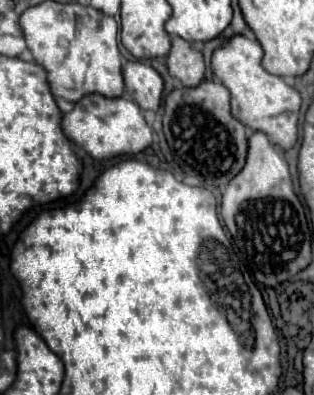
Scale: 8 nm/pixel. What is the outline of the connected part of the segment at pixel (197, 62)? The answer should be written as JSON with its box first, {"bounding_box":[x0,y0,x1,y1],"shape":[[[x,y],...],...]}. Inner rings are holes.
{"bounding_box":[167,36,205,86],"shape":[[[175,36],[171,40],[171,50],[167,54],[167,68],[169,74],[177,78],[183,86],[199,86],[205,78],[205,60],[201,48]]]}

